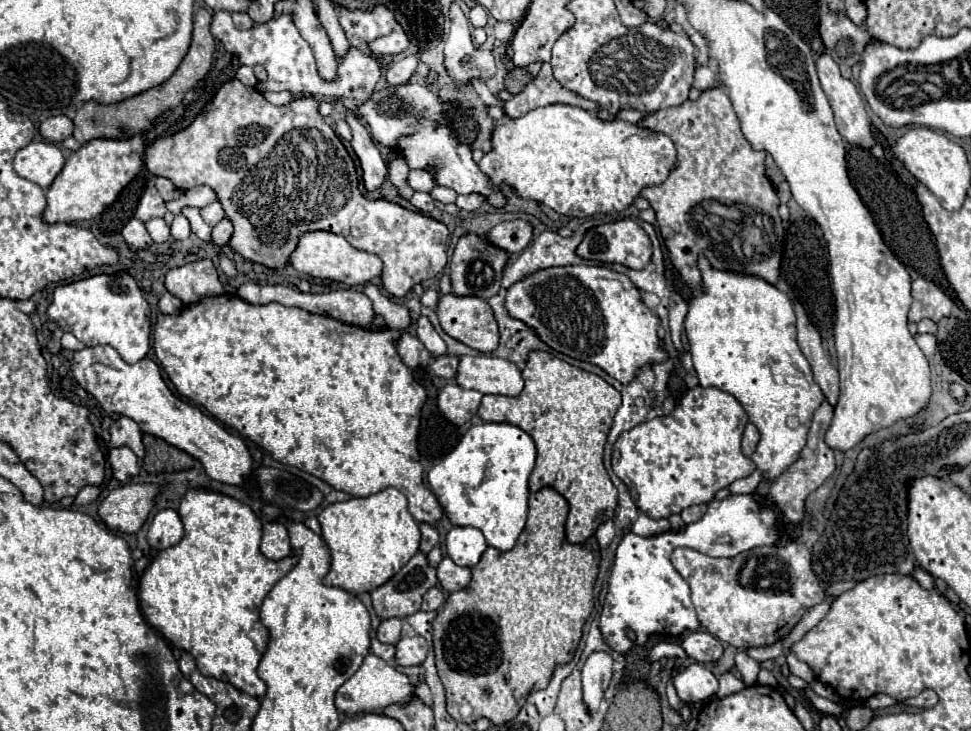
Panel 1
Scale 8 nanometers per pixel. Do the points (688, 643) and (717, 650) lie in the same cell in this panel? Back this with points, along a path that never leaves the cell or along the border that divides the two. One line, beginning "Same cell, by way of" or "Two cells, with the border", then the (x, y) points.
Same cell, by way of (704, 657)

